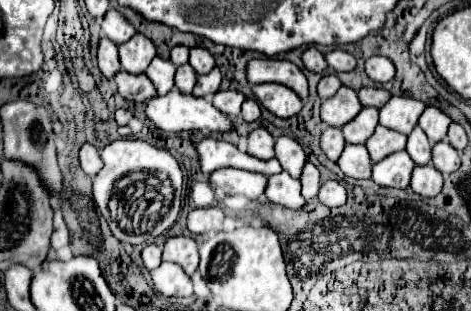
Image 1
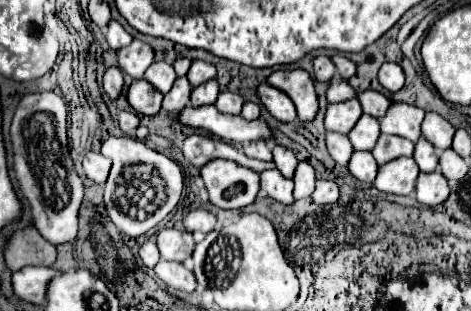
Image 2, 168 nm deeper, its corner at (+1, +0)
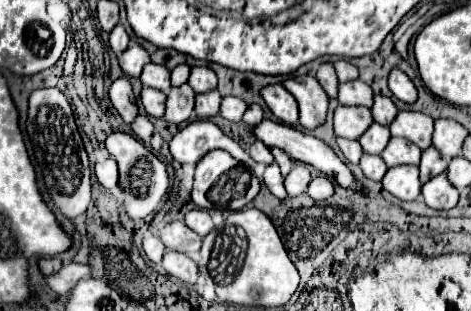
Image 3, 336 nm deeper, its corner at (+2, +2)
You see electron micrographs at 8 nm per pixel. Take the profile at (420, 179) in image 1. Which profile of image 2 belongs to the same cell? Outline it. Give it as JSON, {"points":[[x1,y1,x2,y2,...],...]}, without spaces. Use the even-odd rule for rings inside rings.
{"points":[[440,171,420,173,416,181,416,199,426,207,440,205,450,193,448,179]]}

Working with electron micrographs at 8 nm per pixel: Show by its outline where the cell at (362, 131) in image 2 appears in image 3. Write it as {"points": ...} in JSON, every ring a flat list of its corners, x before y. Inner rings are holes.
{"points":[[371,125,371,129,367,129,367,133,363,133,363,137,359,139,359,143,363,145,363,151,365,153,371,153,371,155,381,155,381,151,387,147,391,139,391,133,389,133,389,127,383,127,383,125]]}

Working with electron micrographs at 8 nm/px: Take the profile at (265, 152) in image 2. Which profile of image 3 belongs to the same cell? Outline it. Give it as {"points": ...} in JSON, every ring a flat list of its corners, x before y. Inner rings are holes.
{"points":[[255,141,255,143,249,147,249,155,251,155,257,163,265,163,265,165,271,165,271,163,273,163,273,155,271,155,269,147,267,147,263,141]]}

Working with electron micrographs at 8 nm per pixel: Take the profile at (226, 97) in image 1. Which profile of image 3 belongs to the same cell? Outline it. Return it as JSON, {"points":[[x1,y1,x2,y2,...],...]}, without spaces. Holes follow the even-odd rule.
{"points":[[225,97,223,103,221,103,221,117,225,117,227,121,233,121,233,123,239,123,243,113,247,111,247,103,239,97]]}

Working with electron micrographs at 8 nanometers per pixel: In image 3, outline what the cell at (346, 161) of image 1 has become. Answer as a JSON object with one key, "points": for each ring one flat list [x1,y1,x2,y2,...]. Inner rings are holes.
{"points":[[363,155,359,165,361,165,365,177,369,177,373,181,381,181,383,175,387,173,387,165,379,155]]}

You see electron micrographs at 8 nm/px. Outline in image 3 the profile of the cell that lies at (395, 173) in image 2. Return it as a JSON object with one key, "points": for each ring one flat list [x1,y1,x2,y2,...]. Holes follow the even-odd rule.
{"points":[[413,165,391,167,383,177,383,189,393,193,401,201,415,201,421,195,419,169]]}

